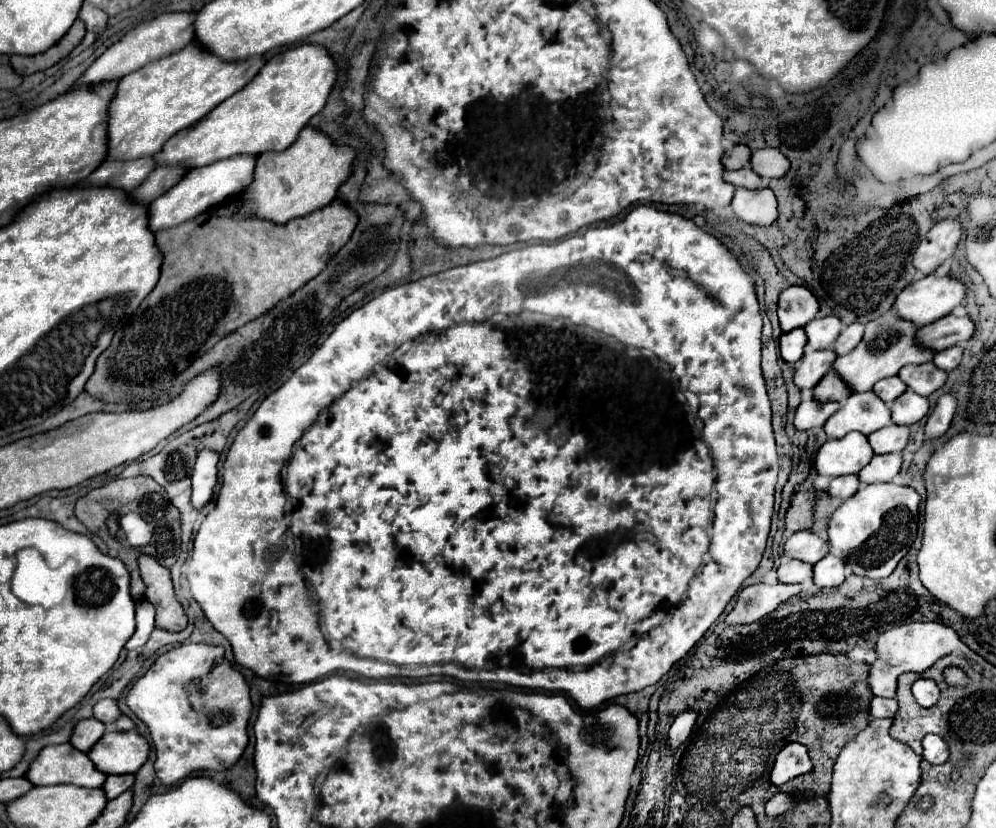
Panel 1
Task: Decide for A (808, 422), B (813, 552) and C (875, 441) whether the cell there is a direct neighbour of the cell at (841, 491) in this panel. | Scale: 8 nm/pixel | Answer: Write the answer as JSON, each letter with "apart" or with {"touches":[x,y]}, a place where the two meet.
{"A":"apart","B":"apart","C":"apart"}

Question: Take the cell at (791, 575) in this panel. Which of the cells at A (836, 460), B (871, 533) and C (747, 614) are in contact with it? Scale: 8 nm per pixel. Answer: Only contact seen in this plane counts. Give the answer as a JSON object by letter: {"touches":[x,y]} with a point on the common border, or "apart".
{"A":"apart","B":"apart","C":{"touches":[790,583]}}

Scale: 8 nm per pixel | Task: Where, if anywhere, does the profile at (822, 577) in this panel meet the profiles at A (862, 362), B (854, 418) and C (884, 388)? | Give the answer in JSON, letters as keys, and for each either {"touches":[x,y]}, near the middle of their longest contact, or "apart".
{"A":"apart","B":"apart","C":"apart"}

